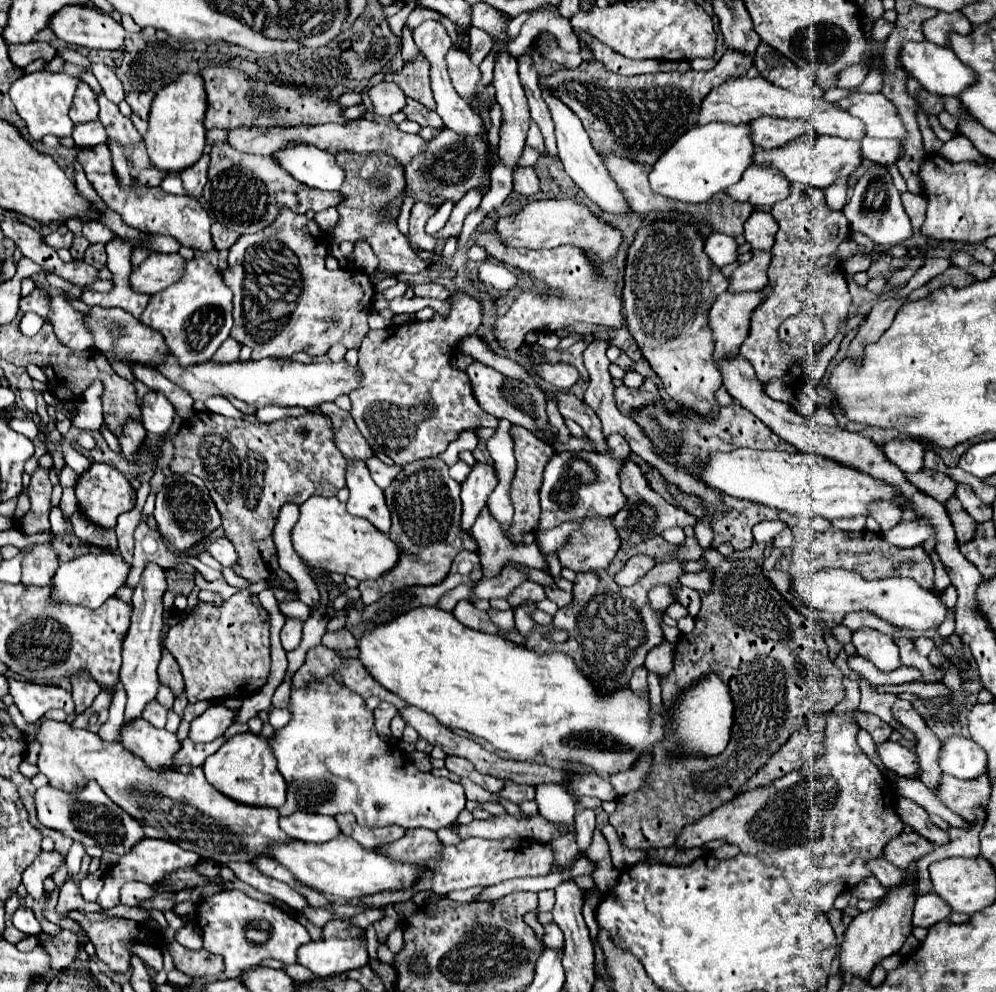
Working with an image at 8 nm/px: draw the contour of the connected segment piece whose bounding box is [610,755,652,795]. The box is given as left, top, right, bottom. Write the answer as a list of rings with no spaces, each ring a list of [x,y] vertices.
[[[642,755],[642,757],[638,759],[638,763],[636,763],[630,771],[612,775],[612,777],[610,777],[610,783],[614,785],[614,789],[616,789],[618,795],[632,793],[632,791],[636,791],[636,789],[642,787],[644,779],[646,779],[646,775],[648,775],[648,771],[650,771],[650,767],[652,767],[652,757],[650,757],[650,755]]]

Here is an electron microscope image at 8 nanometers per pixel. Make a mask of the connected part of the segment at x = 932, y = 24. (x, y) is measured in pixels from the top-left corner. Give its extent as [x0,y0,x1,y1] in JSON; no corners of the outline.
[924,11,972,45]

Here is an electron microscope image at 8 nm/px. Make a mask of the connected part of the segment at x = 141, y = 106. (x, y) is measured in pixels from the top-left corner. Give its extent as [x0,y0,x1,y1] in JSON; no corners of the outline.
[126,91,154,119]

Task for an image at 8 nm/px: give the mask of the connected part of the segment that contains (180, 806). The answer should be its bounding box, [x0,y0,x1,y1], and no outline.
[24,721,292,863]

